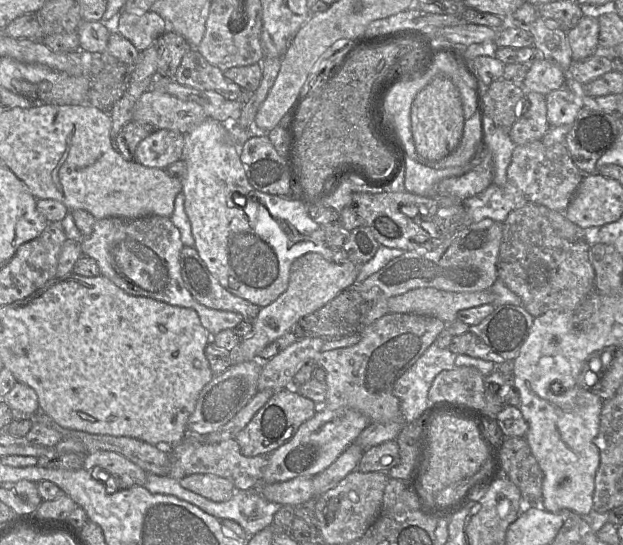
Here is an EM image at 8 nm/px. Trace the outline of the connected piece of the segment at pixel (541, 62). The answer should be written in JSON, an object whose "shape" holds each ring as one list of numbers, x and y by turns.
{"shape":[[541,58,529,67,522,88,525,95,527,92,537,92,547,96,566,85,566,74,554,63]]}

